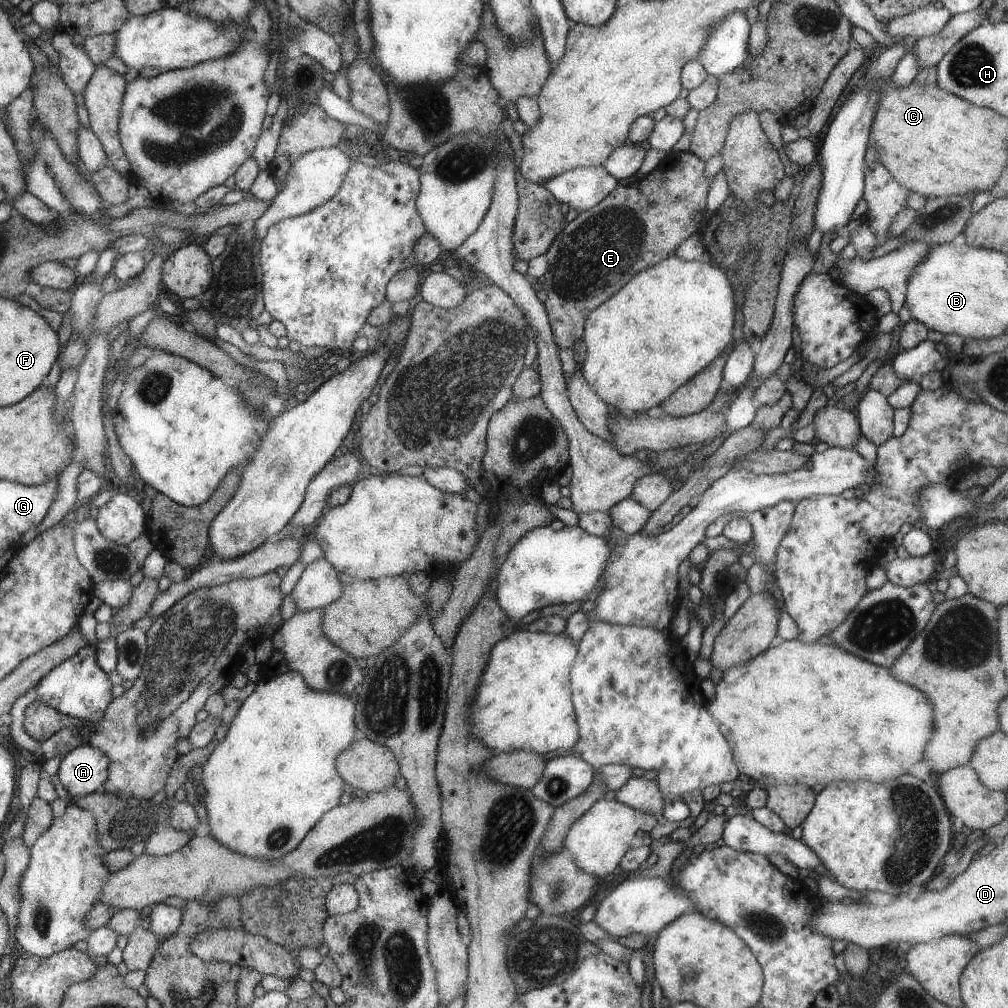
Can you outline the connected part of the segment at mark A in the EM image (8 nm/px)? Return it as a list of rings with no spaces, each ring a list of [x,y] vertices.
[[[91,742],[80,744],[62,759],[57,775],[74,799],[96,793],[109,778],[111,759]]]

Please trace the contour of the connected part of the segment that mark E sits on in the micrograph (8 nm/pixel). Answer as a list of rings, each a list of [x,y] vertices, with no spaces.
[[[676,151],[667,153],[651,172],[639,182],[629,186],[617,186],[605,199],[593,207],[577,213],[577,216],[565,224],[561,234],[554,239],[544,252],[547,269],[543,280],[537,286],[546,292],[544,307],[550,322],[553,342],[562,349],[575,348],[583,340],[586,320],[591,312],[610,296],[613,296],[625,283],[644,268],[661,263],[668,256],[673,256],[680,240],[690,234],[698,233],[702,222],[701,214],[706,205],[708,188],[719,179],[724,186],[722,173],[717,176],[704,176],[704,161],[695,153]]]

